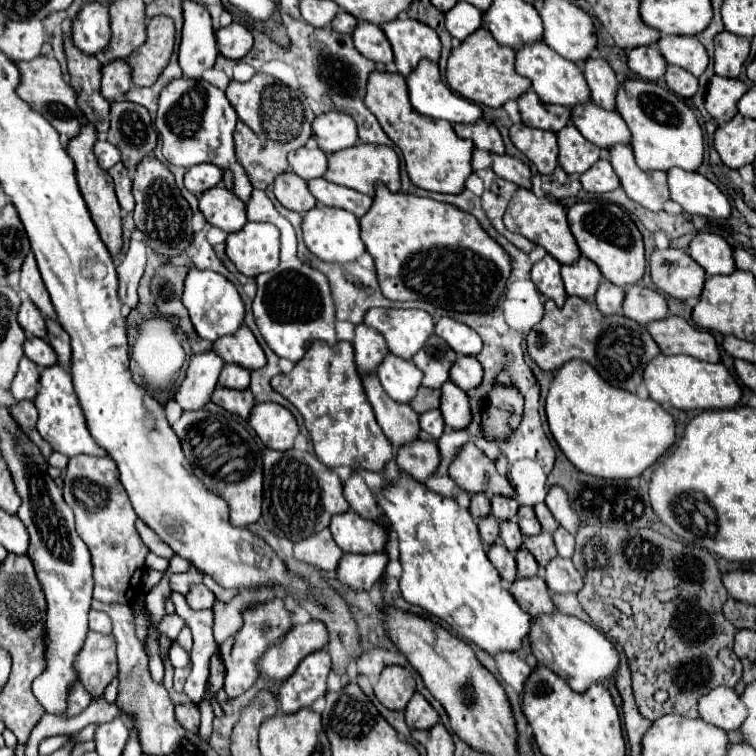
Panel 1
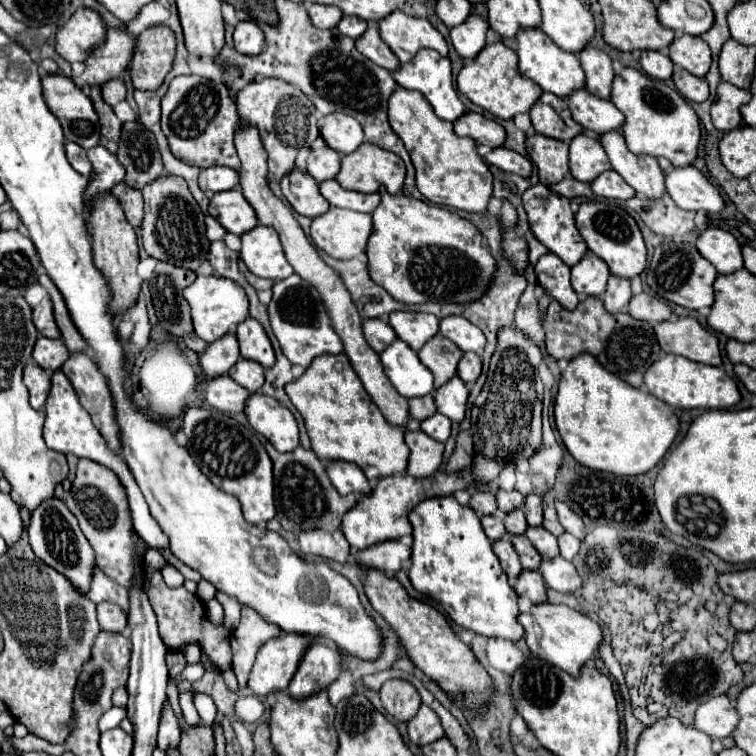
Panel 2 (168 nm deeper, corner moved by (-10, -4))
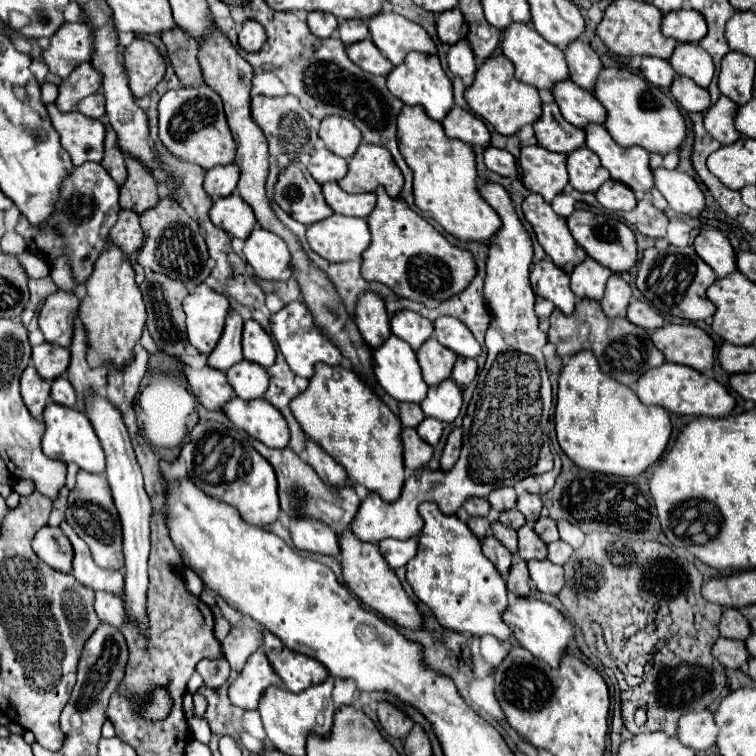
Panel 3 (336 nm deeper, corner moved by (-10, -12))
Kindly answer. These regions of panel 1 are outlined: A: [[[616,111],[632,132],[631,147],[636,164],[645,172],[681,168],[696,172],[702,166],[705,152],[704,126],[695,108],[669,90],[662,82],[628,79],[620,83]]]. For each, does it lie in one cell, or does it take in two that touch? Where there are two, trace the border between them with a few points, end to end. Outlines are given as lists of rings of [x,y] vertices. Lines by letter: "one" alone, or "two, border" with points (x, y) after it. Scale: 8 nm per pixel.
A: one

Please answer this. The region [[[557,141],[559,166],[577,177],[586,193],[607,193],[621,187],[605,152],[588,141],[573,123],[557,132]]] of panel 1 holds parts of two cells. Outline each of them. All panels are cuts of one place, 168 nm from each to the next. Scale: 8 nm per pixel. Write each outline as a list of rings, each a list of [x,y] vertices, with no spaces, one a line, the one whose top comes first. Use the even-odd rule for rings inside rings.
[[[573,123],[557,132],[558,162],[566,174],[578,177],[597,162],[605,152],[588,141]]]
[[[601,156],[590,169],[577,177],[586,193],[607,193],[621,187],[620,180],[614,172],[607,156]]]

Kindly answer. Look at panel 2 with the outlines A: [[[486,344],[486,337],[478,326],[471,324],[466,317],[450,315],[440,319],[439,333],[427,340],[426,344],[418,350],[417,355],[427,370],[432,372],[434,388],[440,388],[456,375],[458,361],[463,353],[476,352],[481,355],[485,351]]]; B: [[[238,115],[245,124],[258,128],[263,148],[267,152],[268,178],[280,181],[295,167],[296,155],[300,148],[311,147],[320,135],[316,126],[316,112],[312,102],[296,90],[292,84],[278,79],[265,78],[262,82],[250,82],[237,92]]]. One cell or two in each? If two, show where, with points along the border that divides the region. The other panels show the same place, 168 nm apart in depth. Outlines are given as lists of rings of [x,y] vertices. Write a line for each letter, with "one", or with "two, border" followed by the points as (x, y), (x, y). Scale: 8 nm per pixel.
A: two, border (438, 333), (447, 337), (462, 353)
B: one

